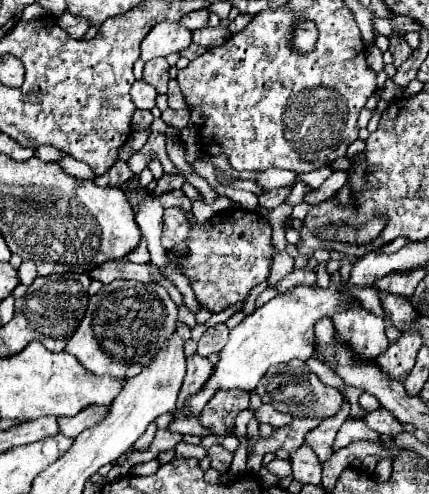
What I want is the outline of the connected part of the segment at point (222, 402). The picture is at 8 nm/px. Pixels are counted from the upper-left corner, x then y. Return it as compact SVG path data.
M218 390L198 416L200 424L214 436L228 436L234 428L236 416L250 408L250 392L246 390Z

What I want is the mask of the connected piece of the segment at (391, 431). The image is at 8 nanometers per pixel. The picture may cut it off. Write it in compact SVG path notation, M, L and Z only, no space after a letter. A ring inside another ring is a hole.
M380 406L378 410L374 410L374 412L368 412L362 420L364 420L364 424L366 424L368 428L372 428L372 430L376 430L376 432L380 432L380 434L396 436L396 434L402 432L400 422L398 422L388 410L384 410L382 406Z

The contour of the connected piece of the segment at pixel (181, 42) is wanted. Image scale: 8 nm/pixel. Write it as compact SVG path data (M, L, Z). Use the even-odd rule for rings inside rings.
M160 22L142 40L140 58L148 62L158 56L168 56L172 52L186 48L190 42L192 42L192 32L180 26L180 22Z

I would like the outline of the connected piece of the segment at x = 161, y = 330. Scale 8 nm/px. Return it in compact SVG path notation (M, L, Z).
M116 280L100 288L88 302L88 310L66 352L96 376L112 374L122 382L140 374L156 356L156 350L176 332L178 306L160 284L142 284L136 280Z

